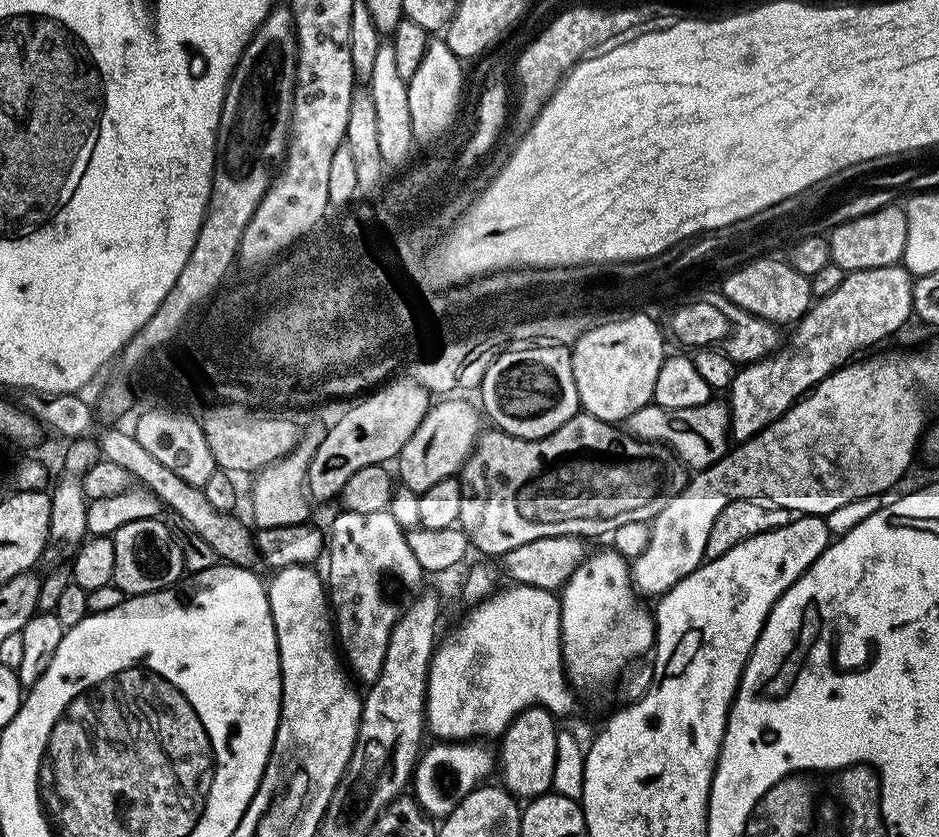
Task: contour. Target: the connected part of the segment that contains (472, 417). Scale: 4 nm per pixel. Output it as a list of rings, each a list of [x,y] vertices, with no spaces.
[[[452,397],[439,399],[442,401],[435,401],[429,407],[418,429],[397,456],[396,466],[403,482],[401,485],[412,494],[420,495],[436,482],[457,475],[481,435],[482,414],[477,405],[462,398]]]

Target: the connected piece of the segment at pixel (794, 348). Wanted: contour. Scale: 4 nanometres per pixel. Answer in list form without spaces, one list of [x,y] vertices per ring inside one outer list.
[[[900,264],[878,266],[874,270],[847,273],[842,286],[838,286],[838,290],[819,297],[808,309],[808,313],[796,321],[791,329],[792,337],[789,340],[787,337],[783,347],[770,356],[764,356],[760,360],[743,365],[737,371],[731,388],[726,392],[731,439],[743,442],[751,436],[757,436],[763,428],[770,426],[775,420],[782,418],[782,414],[791,410],[792,405],[801,396],[808,395],[818,382],[822,382],[829,374],[844,367],[853,357],[860,354],[855,354],[855,352],[860,352],[863,348],[874,347],[879,340],[894,335],[908,319],[911,321],[914,316],[912,311],[913,279],[912,273]]]

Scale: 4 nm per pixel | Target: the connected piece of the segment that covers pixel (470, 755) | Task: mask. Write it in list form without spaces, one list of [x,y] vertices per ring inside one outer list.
[[[436,742],[432,749],[417,759],[414,775],[410,781],[411,791],[420,807],[433,818],[449,816],[475,788],[481,787],[488,775],[493,775],[498,756],[488,742]]]

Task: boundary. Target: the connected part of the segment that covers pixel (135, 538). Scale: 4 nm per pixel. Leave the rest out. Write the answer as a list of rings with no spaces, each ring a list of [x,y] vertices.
[[[163,519],[126,522],[126,526],[113,532],[111,537],[114,542],[112,583],[124,592],[125,597],[161,592],[163,588],[173,587],[185,575],[182,550],[178,550]]]

